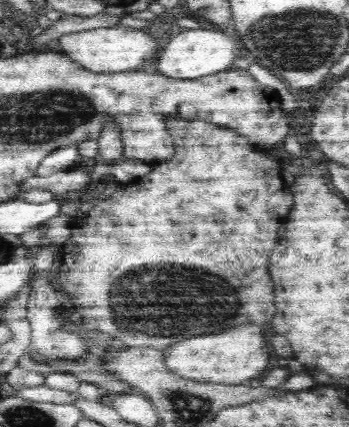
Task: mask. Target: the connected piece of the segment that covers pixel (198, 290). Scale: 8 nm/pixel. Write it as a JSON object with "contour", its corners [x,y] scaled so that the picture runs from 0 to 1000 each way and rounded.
{"contour":[[[473,274],[473,290],[484,293],[490,321],[501,326],[501,368],[441,386],[441,396],[395,422],[352,438],[318,445],[312,466],[278,475],[249,501],[249,518],[203,527],[203,555],[175,578],[172,635],[166,653],[198,689],[203,705],[215,707],[215,724],[235,742],[235,761],[252,773],[284,770],[295,780],[347,794],[352,803],[381,813],[381,780],[415,780],[433,789],[479,794],[484,803],[507,803],[559,785],[599,785],[605,775],[639,775],[639,766],[685,766],[685,756],[777,756],[788,742],[788,705],[782,705],[785,667],[765,639],[765,616],[777,583],[799,564],[799,532],[805,513],[822,508],[834,494],[834,447],[805,419],[805,377],[782,363],[748,358],[731,340],[708,335],[708,323],[673,316],[676,307],[599,293],[587,281],[536,283]]]}

